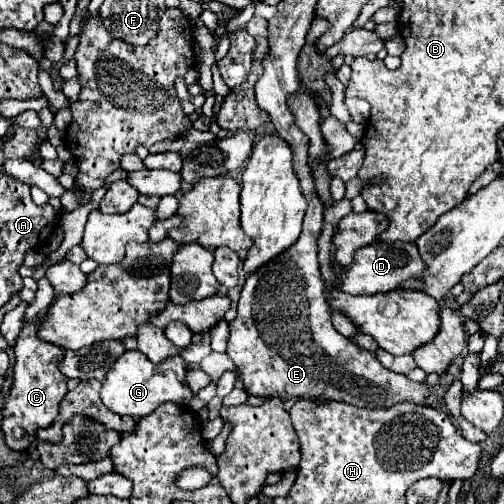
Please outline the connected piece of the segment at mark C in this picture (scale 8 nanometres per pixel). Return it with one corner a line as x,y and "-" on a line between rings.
29,322
23,326
15,350
15,368
13,368
13,386
5,398
1,432
5,444
15,452
27,452
37,442
37,430
49,428
55,416
59,414
59,402
67,394
67,378
57,370
59,360
63,358
63,348
49,344
37,338
39,322

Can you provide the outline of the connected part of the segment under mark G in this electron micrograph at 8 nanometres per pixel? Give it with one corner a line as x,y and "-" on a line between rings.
127,350
115,360
109,374
105,376
105,382
101,388
101,400
111,412
133,416
133,418
149,416
163,402
187,404
193,398
193,392
185,382
185,372
187,368
181,356
173,356
161,364
153,364
139,350

